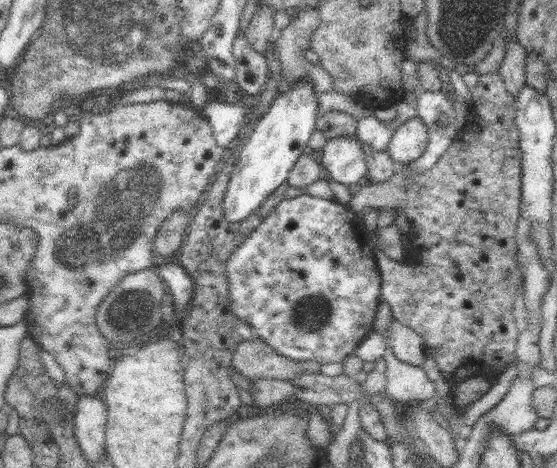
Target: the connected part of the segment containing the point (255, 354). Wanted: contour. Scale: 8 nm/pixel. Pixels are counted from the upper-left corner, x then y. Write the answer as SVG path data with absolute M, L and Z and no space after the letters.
M259 337L240 343L231 360L231 368L235 368L237 373L247 381L259 378L278 378L290 381L306 371L319 372L320 365L315 360L304 363L279 354Z

